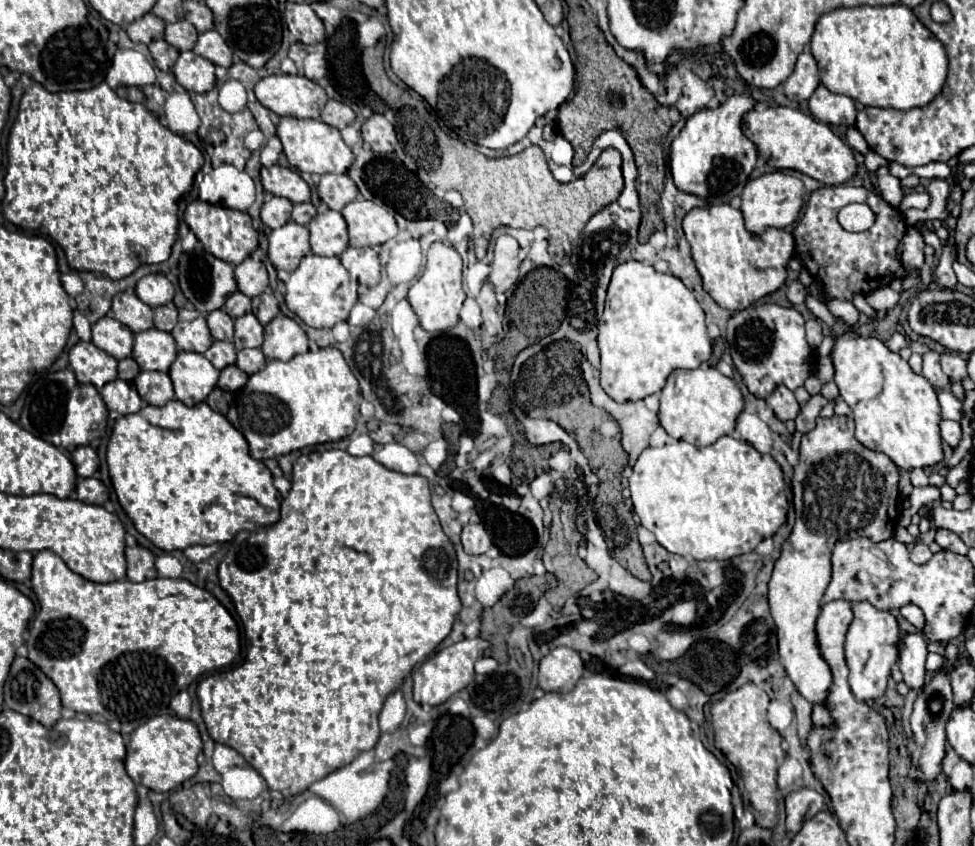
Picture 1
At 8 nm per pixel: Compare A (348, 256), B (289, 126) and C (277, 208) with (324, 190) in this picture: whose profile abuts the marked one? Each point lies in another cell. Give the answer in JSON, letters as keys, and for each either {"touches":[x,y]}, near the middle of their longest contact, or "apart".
{"A":"apart","B":{"touches":[333,172]},"C":"apart"}

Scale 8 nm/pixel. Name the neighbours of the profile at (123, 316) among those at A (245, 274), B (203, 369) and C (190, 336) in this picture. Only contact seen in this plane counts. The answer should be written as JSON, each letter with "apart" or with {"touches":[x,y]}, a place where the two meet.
{"A":"apart","B":"apart","C":"apart"}

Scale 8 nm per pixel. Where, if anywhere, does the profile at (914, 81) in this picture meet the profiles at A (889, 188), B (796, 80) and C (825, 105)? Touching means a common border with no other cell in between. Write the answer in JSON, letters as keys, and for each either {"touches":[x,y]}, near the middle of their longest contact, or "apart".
{"A":"apart","B":{"touches":[816,63]},"C":{"touches":[839,93]}}

